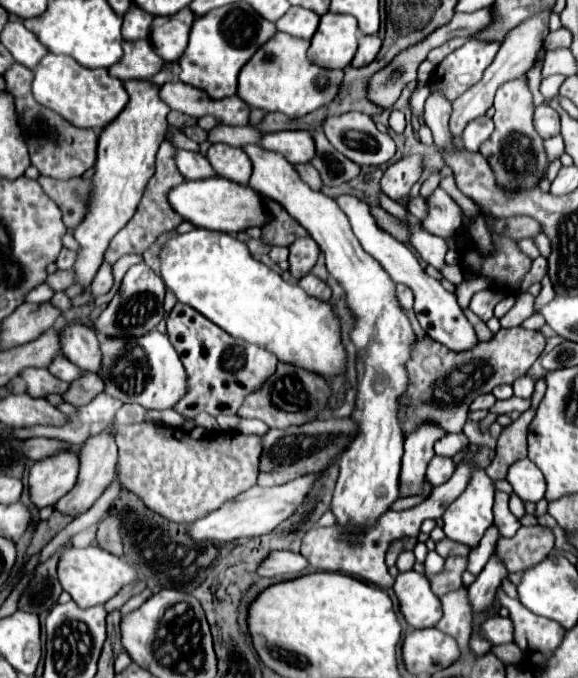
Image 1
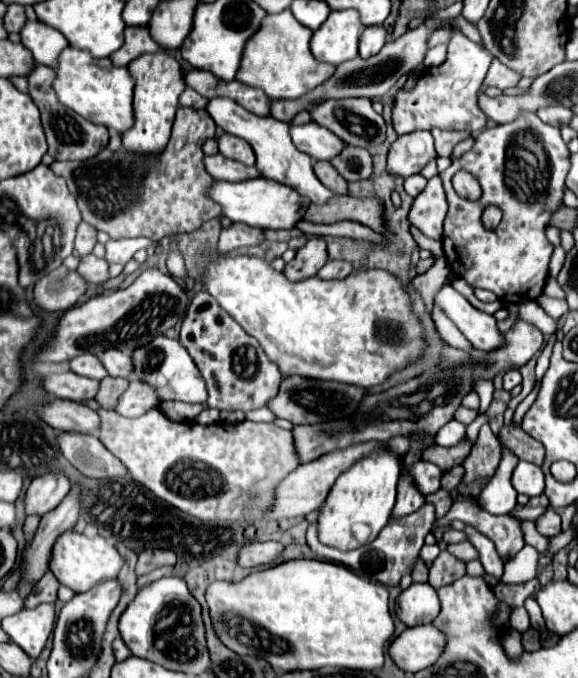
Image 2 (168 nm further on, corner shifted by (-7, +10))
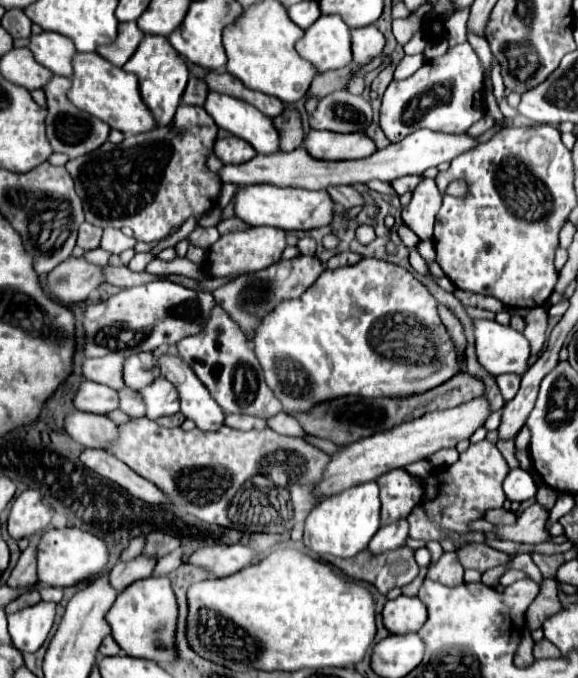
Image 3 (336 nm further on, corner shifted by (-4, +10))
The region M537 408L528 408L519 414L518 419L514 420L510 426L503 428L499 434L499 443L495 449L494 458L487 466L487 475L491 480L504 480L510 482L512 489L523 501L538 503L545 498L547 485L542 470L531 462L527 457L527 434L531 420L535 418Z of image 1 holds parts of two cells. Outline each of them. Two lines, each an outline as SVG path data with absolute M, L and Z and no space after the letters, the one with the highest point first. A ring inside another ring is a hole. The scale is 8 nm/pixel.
M528 408L499 434L494 458L487 466L487 475L491 480L504 480L507 478L508 469L514 462L527 458L528 427L531 420L534 420L536 411L537 408Z
M528 457L514 462L505 479L523 501L538 503L545 498L547 485L542 470Z

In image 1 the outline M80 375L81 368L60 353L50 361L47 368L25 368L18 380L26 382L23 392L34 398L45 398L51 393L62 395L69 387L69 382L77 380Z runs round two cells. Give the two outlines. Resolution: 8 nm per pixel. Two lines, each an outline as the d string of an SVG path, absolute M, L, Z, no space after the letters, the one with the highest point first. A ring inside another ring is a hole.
M62 353L57 354L57 356L50 361L50 365L47 369L52 375L56 376L56 378L67 383L77 380L81 375L81 368L78 368L76 364L70 362Z
M25 368L20 372L18 380L26 382L23 392L34 398L45 398L51 393L62 395L69 387L69 383L56 378L47 368Z

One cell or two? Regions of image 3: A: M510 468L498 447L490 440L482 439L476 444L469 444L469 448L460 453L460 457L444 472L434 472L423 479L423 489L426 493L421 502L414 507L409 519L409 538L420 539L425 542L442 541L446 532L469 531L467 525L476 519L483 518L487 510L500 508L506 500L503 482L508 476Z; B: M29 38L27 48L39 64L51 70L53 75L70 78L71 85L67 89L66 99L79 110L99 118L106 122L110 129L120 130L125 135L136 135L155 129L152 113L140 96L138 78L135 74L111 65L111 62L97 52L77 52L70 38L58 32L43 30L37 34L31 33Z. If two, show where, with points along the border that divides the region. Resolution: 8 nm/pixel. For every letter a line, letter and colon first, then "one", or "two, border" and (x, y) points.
A: one
B: two, border (76, 50), (70, 59), (72, 69), (70, 77)

